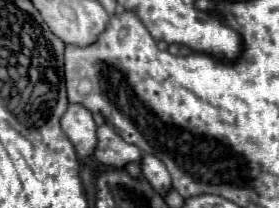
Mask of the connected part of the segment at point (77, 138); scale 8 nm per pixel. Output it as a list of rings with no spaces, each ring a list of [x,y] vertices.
[[[69,104],[67,112],[61,118],[61,128],[67,134],[67,138],[73,142],[77,154],[85,160],[89,160],[93,148],[95,148],[95,122],[91,112],[81,104]]]

